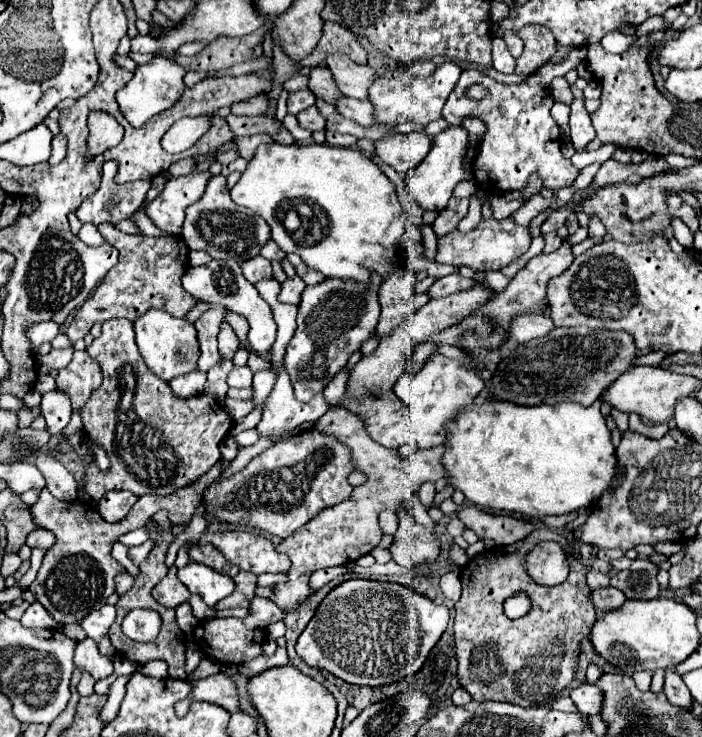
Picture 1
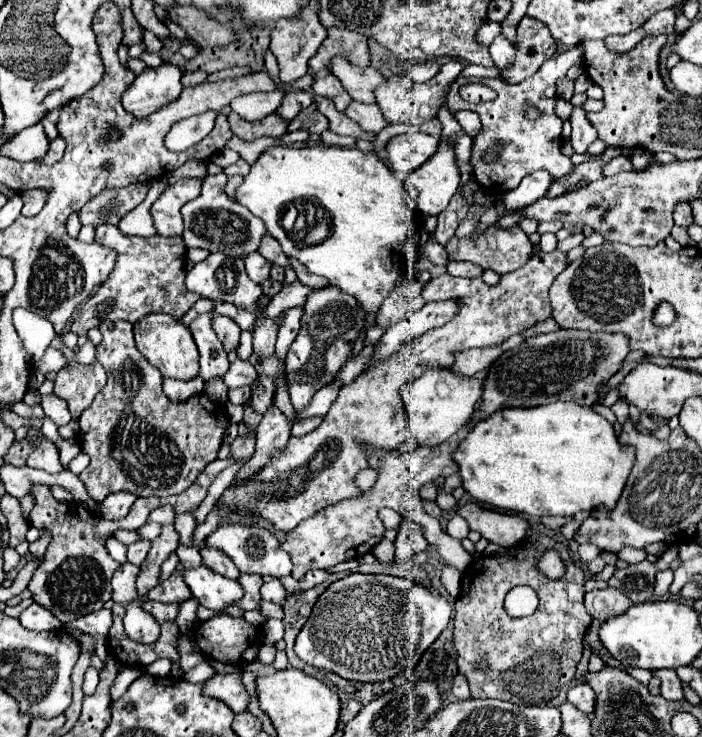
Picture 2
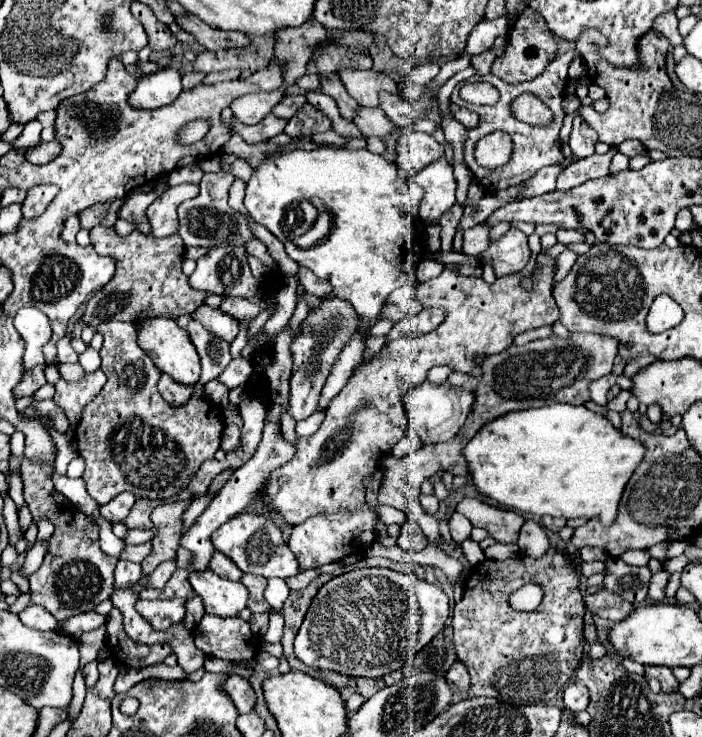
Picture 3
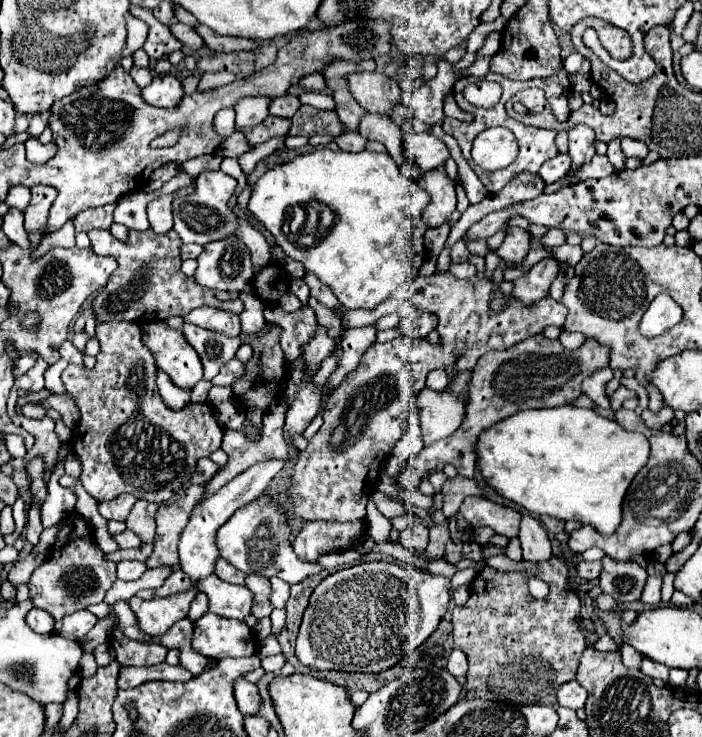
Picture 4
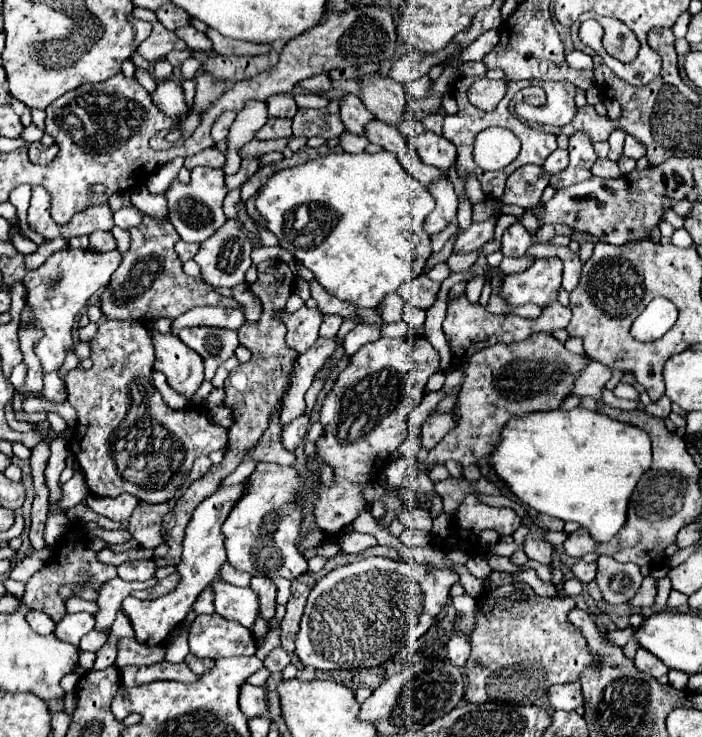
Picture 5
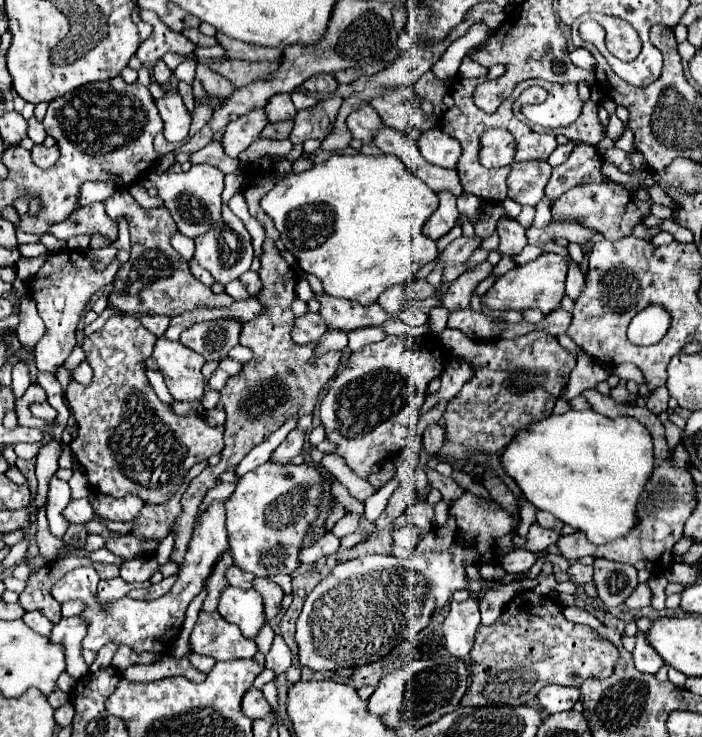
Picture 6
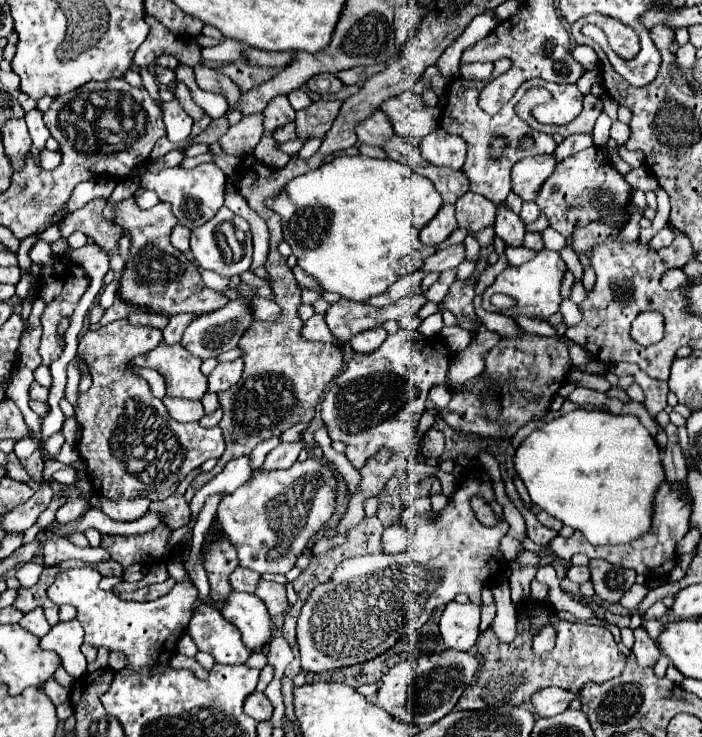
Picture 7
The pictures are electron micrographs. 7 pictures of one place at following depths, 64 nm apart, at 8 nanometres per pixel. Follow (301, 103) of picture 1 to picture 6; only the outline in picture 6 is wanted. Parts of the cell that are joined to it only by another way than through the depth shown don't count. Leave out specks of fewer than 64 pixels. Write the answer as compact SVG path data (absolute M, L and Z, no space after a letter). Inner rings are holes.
M276 94L272 96L272 100L268 100L266 104L266 114L268 114L268 122L278 122L278 120L292 120L296 114L296 108L290 100L290 94Z

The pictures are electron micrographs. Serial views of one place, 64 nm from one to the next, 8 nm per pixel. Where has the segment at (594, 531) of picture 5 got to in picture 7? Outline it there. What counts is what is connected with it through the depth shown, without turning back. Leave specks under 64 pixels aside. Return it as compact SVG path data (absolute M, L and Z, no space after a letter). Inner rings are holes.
M580 408L542 424L520 442L512 462L532 502L566 526L580 530L594 546L626 544L646 534L652 520L652 500L664 480L660 450L640 420L636 416L612 416L600 410Z

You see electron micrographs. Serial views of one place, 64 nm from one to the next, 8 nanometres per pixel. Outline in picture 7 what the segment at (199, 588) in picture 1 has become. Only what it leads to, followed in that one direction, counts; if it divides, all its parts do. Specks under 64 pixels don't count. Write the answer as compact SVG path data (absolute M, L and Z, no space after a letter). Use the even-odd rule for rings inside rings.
M232 590L220 612L240 630L244 644L252 650L260 650L272 638L272 618L256 594Z

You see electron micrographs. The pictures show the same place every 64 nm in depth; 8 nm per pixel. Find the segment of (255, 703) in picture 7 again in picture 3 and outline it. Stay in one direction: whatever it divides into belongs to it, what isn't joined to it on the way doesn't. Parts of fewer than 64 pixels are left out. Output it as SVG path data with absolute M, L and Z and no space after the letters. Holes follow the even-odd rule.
M228 676L224 680L224 684L220 686L220 690L226 692L226 696L232 700L232 704L236 706L236 710L240 714L252 712L256 696L254 696L254 690L252 690L252 686L248 684L246 678L242 678L242 676Z

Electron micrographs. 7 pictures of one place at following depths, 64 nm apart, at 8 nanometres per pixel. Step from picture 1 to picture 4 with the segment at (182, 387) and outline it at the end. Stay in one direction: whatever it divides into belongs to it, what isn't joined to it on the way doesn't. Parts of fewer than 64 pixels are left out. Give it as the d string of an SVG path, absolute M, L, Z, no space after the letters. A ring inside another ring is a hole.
M158 372L158 390L162 400L166 402L168 408L172 410L180 410L190 402L190 390L184 388L176 388L176 384L172 384L172 380L168 380L168 374Z

